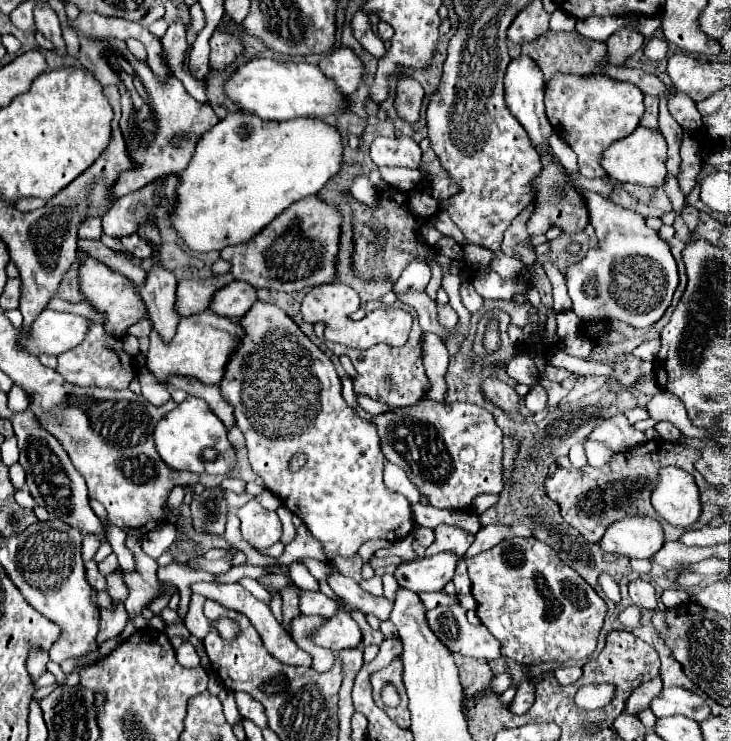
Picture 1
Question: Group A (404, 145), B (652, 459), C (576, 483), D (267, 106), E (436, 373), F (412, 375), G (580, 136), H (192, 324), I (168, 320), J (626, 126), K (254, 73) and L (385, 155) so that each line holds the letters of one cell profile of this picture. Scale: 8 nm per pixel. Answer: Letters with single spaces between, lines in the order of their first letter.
A L
B C
D K
E
F
G J
H
I

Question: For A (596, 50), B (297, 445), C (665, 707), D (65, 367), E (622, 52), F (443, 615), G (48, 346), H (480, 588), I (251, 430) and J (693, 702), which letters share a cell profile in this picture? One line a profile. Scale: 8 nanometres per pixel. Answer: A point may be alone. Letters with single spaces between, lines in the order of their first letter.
A
B I
C J
D
E
F
G
H

